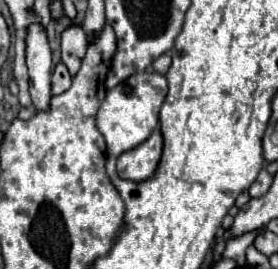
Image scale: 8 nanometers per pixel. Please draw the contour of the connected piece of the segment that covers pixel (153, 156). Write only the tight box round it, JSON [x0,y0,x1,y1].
[118,128,162,182]

